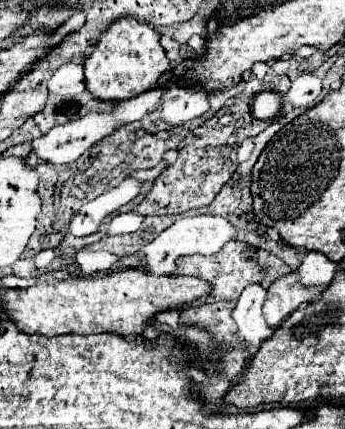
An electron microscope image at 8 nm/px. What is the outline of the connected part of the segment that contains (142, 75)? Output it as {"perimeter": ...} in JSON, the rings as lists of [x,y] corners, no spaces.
{"perimeter":[[[120,16],[110,28],[100,36],[92,54],[84,62],[88,92],[100,100],[126,100],[134,98],[146,88],[152,88],[170,68],[166,52],[160,46],[160,36],[146,22],[138,22],[130,16]]]}

